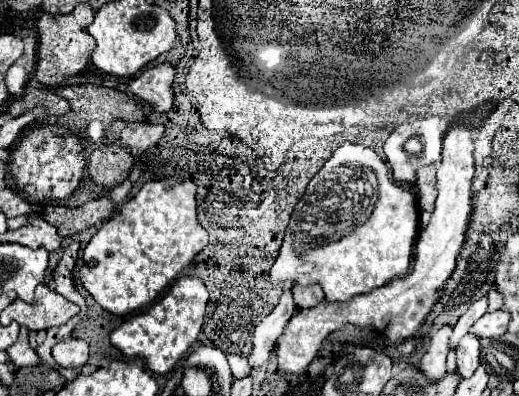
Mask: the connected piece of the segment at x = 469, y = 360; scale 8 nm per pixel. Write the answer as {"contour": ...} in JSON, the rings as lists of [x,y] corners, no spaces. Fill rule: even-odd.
{"contour":[[[465,335],[455,351],[457,351],[457,373],[461,375],[461,379],[471,377],[471,373],[475,373],[475,369],[479,367],[479,339]]]}

